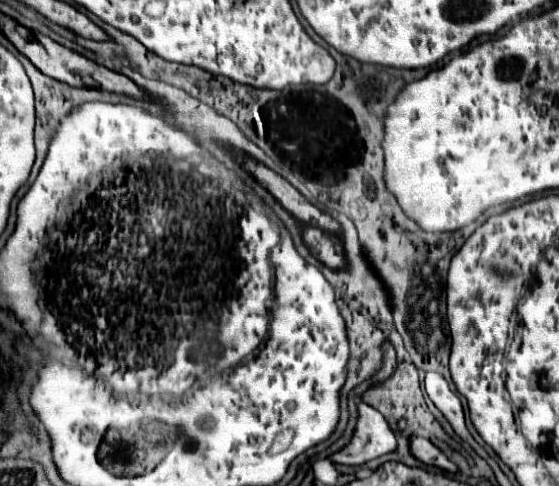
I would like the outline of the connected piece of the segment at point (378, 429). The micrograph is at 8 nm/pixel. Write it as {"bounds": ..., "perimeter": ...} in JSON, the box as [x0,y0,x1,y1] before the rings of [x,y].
{"bounds":[331,402,397,466],"perimeter":[[[361,402],[357,406],[357,424],[351,442],[339,452],[331,454],[331,460],[337,464],[355,466],[373,460],[377,456],[383,456],[387,452],[393,452],[395,448],[397,448],[397,440],[389,424],[381,416],[381,412]]]}

